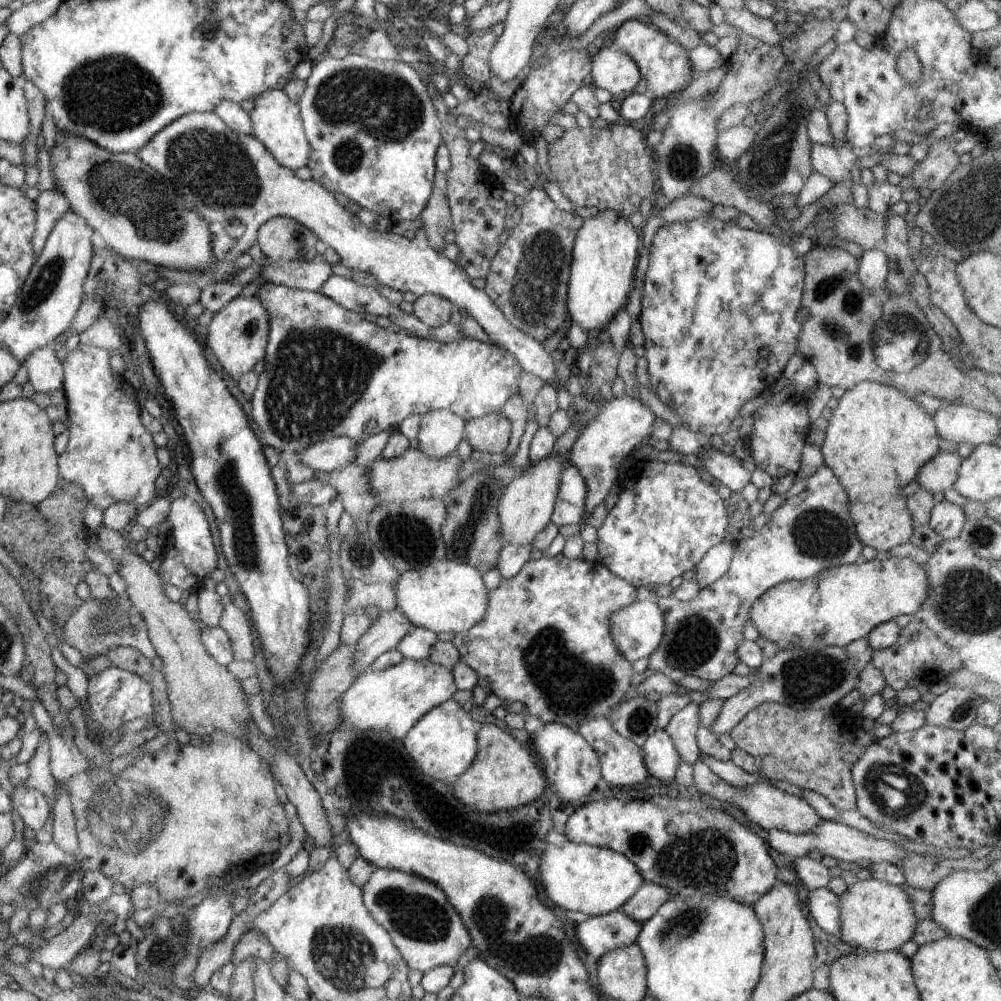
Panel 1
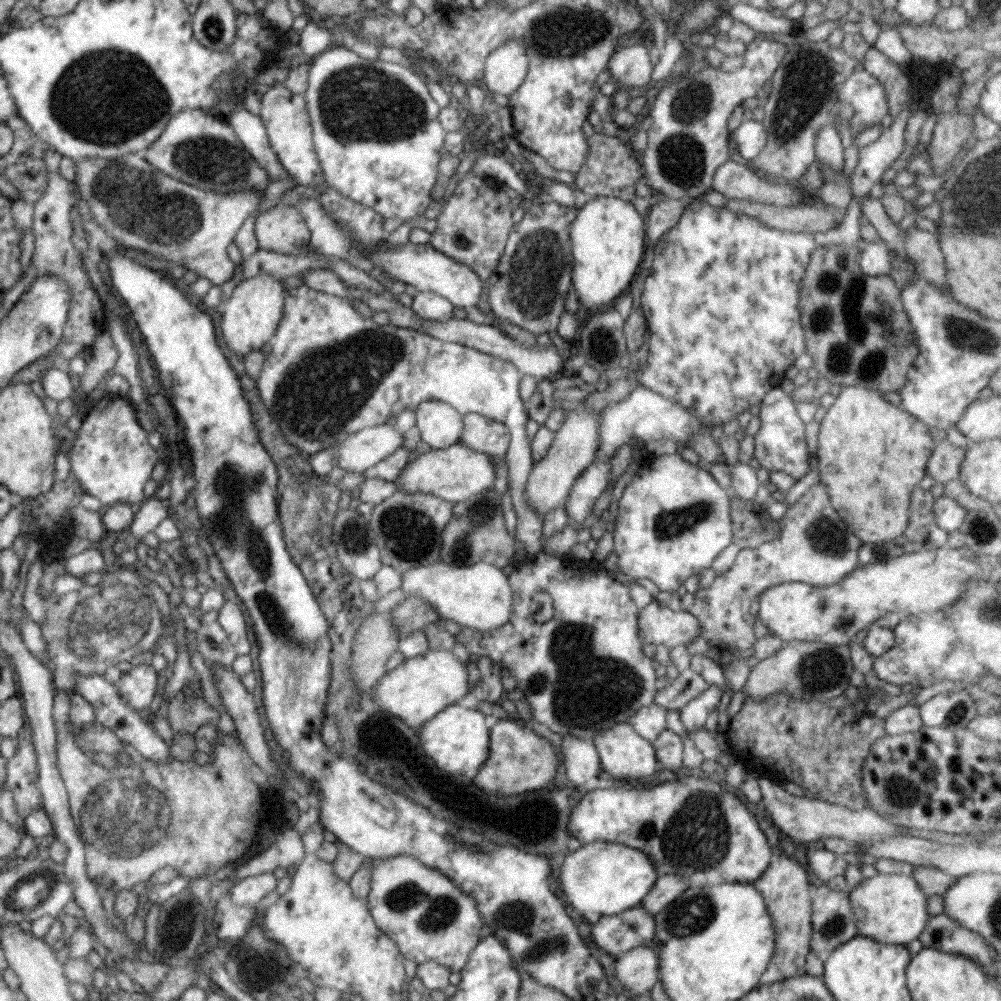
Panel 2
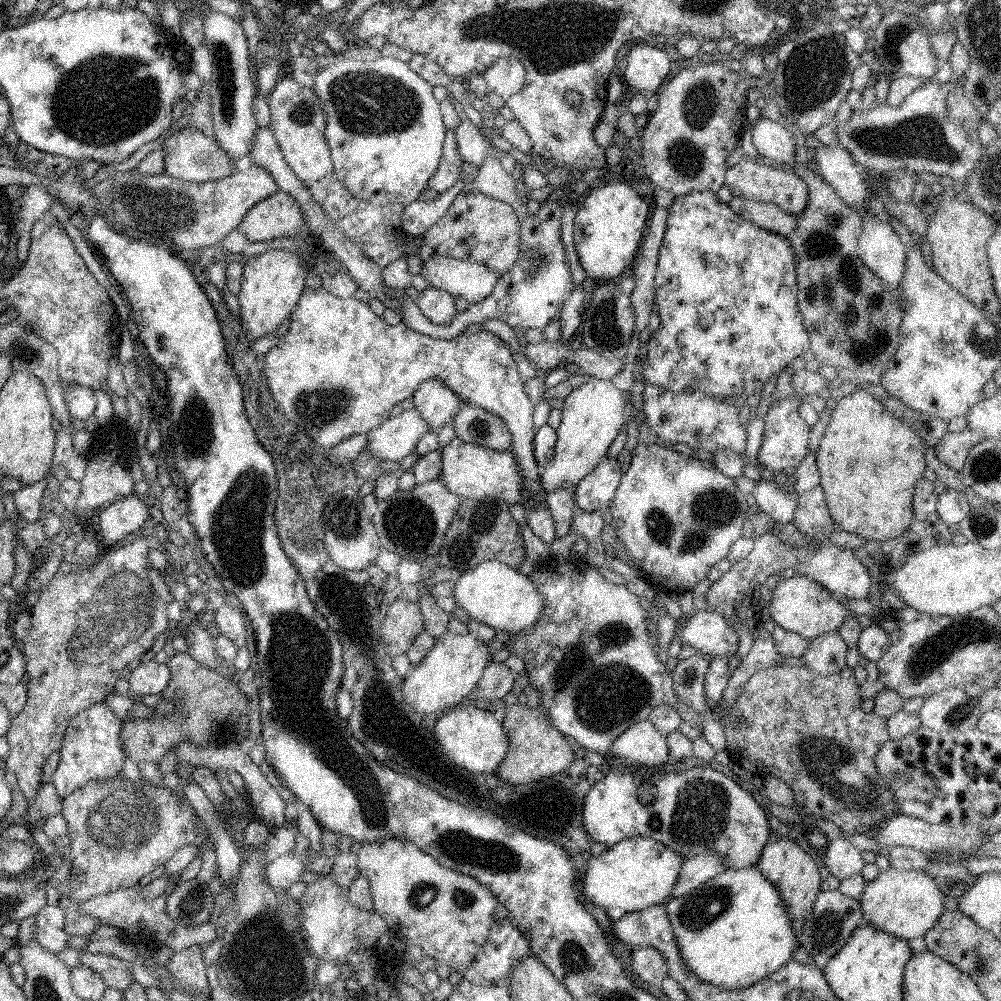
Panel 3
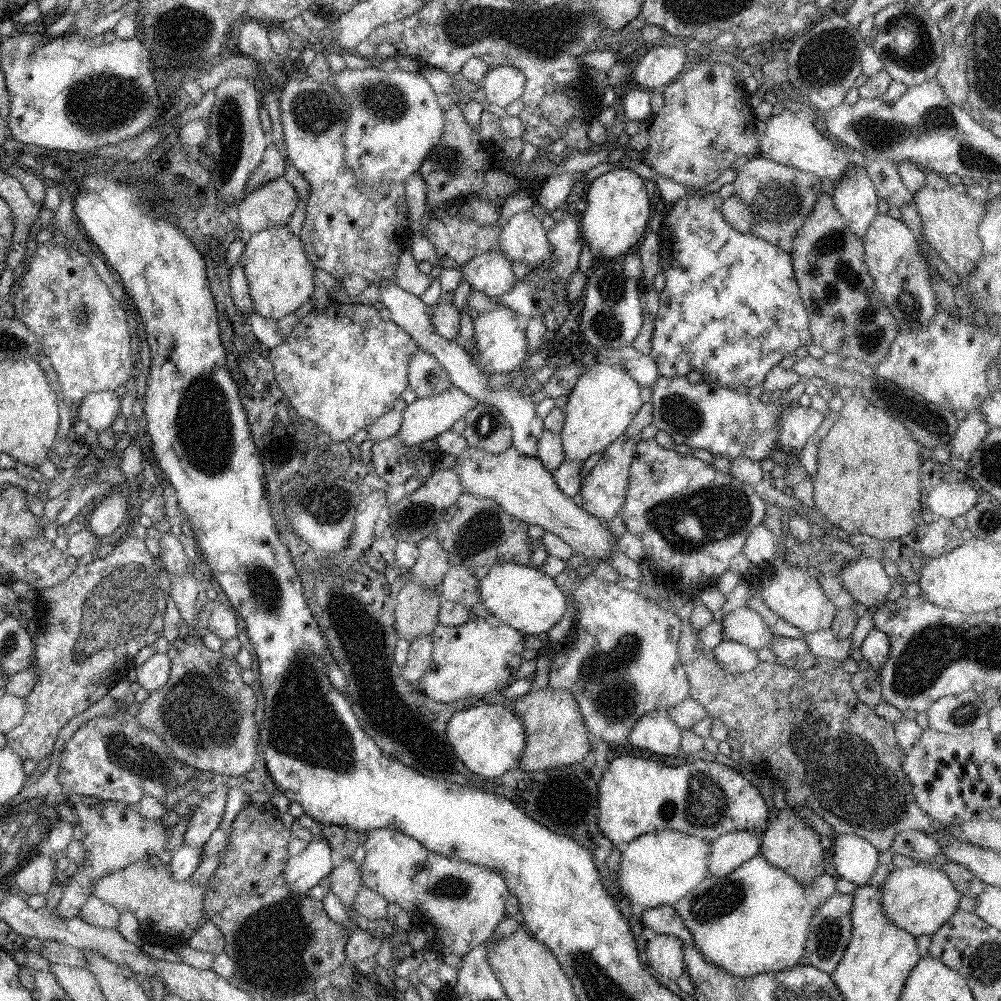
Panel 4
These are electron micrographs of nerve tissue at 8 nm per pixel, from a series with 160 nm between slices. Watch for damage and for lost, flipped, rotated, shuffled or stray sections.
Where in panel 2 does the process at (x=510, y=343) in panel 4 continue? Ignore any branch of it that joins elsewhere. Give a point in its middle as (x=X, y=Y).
(x=330, y=373)

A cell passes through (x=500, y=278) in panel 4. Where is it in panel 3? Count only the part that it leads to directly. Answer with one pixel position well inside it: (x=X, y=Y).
(x=474, y=282)

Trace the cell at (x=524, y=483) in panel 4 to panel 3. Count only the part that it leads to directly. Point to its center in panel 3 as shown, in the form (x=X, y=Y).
(x=470, y=471)

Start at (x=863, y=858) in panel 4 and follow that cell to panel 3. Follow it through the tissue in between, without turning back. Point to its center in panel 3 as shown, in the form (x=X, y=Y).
(x=843, y=860)

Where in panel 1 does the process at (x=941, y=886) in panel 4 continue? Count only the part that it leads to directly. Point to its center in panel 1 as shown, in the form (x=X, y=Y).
(x=875, y=916)

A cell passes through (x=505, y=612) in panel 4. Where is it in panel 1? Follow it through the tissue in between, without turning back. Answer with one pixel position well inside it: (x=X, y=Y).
(x=450, y=596)

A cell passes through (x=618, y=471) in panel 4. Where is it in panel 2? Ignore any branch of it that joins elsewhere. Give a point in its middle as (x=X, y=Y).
(x=591, y=484)

